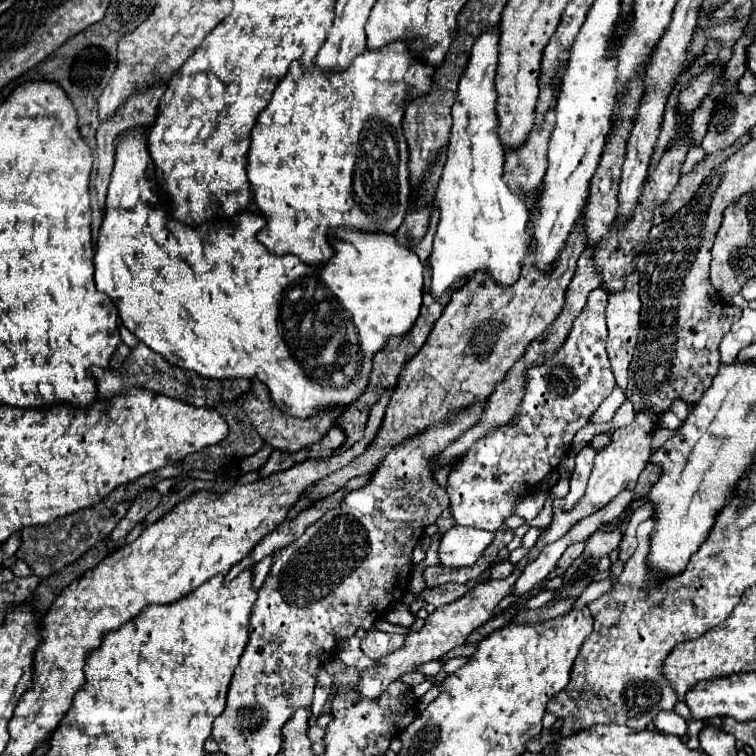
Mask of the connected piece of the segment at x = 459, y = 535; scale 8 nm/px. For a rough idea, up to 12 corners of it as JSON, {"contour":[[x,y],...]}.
{"contour":[[452,526],[438,560],[448,568],[472,566],[494,534]]}

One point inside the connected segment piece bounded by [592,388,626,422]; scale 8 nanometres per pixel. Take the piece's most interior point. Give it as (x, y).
(614, 401)

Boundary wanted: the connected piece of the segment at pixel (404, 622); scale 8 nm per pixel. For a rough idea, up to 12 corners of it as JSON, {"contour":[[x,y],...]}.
{"contour":[[396,602],[386,620],[396,626],[410,628],[414,614]]}

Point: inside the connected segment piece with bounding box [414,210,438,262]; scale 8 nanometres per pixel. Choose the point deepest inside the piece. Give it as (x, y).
(422, 248)

